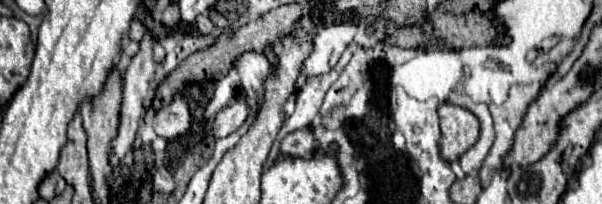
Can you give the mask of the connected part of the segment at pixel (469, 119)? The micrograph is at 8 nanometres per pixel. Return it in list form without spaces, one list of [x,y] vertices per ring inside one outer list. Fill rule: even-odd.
[[[449,103],[439,105],[439,121],[441,121],[439,153],[449,163],[459,159],[479,139],[479,121],[471,111],[463,107]]]

